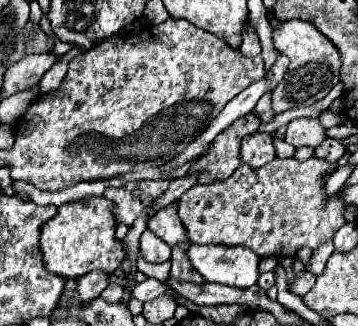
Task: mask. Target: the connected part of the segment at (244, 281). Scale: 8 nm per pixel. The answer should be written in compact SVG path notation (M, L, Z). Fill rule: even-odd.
M199 246L189 248L189 260L193 268L207 280L225 284L231 288L251 288L259 278L259 256L245 246Z

